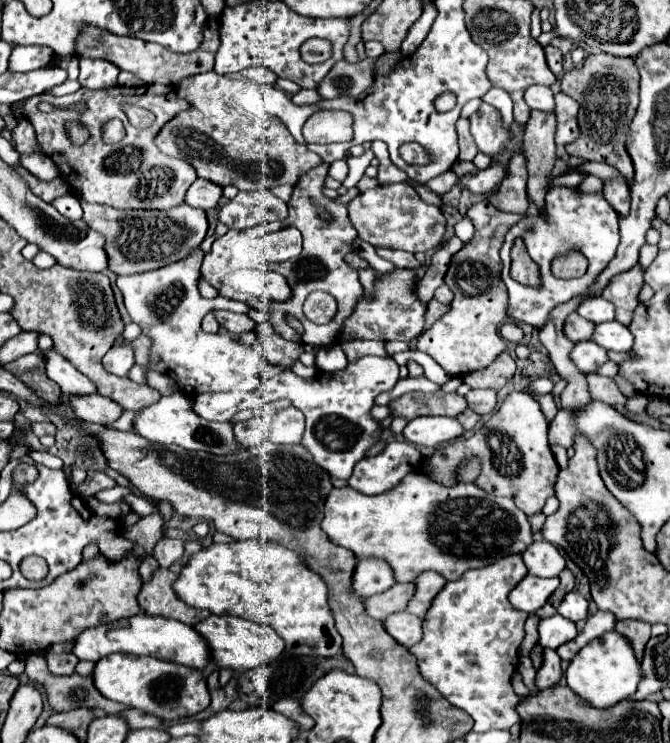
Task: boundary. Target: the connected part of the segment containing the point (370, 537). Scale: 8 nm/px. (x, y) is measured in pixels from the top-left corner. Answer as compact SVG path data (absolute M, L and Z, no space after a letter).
M421 472L407 474L395 488L377 496L361 494L349 486L333 488L325 502L325 518L321 528L331 542L353 550L357 558L379 556L387 560L395 572L397 582L413 582L417 574L427 570L439 572L447 580L457 580L469 568L481 568L501 556L525 552L525 548L533 542L529 520L523 512L519 512L513 500L491 496L481 488L463 482L453 488L439 486Z

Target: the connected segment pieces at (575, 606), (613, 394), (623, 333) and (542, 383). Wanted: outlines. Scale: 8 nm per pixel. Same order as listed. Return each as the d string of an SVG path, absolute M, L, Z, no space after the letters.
M569 592L569 594L563 598L563 602L559 604L557 612L559 612L561 616L573 620L573 622L579 622L579 620L587 618L587 606L589 606L589 602L587 602L579 592Z
M589 374L587 380L589 380L589 392L597 400L607 400L607 404L613 404L617 408L621 408L627 402L627 398L619 392L613 378L607 378L601 374Z
M617 320L597 324L593 340L605 350L613 350L613 352L629 352L633 348L633 334L629 332L627 326L623 326Z
M537 378L537 380L529 382L529 386L525 390L531 394L549 394L553 390L553 382L549 378Z

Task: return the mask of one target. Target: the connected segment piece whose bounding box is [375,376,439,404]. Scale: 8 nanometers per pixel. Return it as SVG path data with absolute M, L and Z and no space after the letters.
M407 376L407 378L403 378L403 380L399 380L391 392L379 394L375 402L377 402L377 404L389 404L389 402L393 402L393 400L397 400L399 396L409 394L409 392L437 392L437 390L439 390L439 386L437 386L435 382L431 382L431 380L427 380L425 376L419 376L419 378Z

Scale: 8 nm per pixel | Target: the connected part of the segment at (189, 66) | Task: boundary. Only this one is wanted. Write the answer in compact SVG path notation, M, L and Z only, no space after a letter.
M207 14L207 24L203 30L203 42L197 50L187 52L187 54L177 54L177 52L169 52L159 44L151 44L151 42L143 42L139 38L125 38L125 36L111 36L107 32L101 32L99 28L87 28L87 32L83 32L83 40L79 40L79 52L75 52L75 56L85 56L85 58L103 58L113 62L115 66L119 66L125 72L131 72L135 76L139 76L141 80L145 80L147 84L177 84L187 76L195 76L201 72L209 72L213 70L213 60L215 60L215 52L219 48L219 14Z

